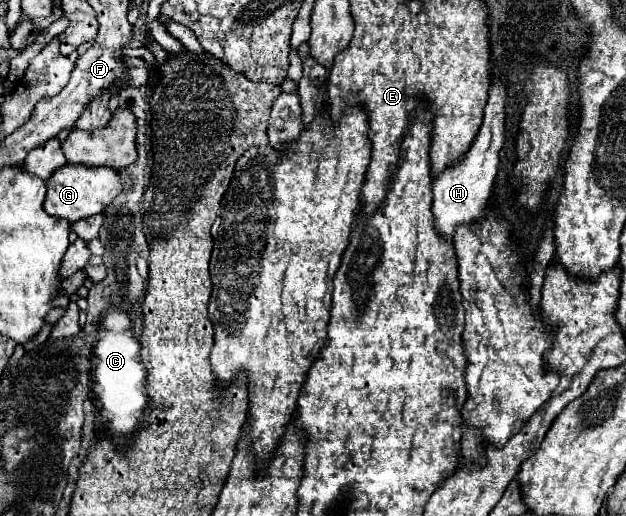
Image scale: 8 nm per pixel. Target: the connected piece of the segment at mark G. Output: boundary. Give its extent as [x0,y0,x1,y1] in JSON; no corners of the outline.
[43,164,121,222]

